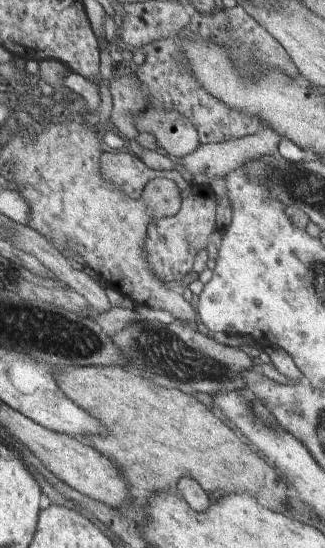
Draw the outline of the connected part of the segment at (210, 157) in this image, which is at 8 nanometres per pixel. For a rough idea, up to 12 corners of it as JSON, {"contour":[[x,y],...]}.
{"contour":[[263,135],[200,144],[183,157],[192,177],[210,184],[249,160],[276,155],[281,137]]}

